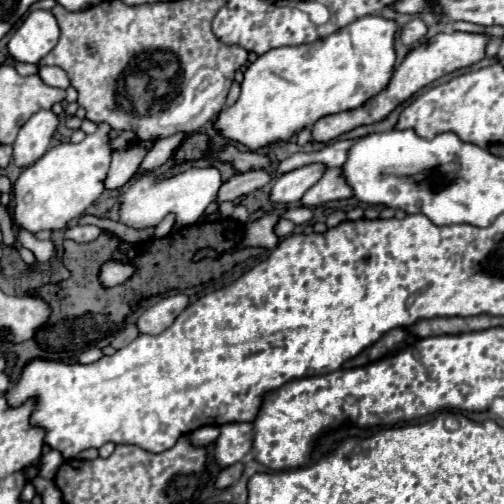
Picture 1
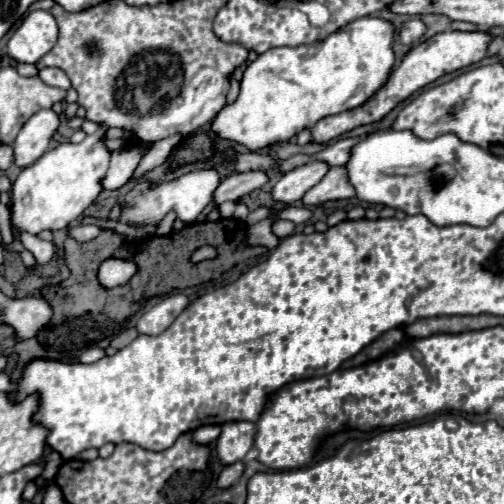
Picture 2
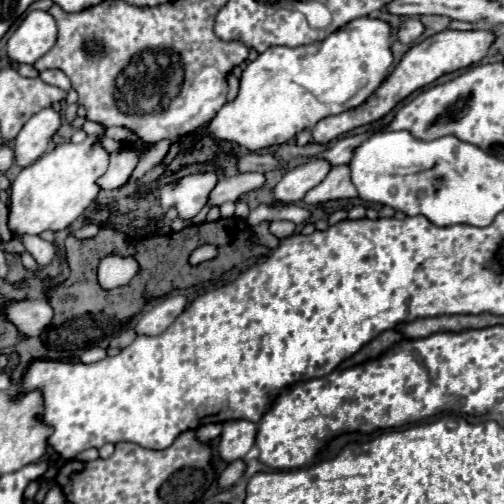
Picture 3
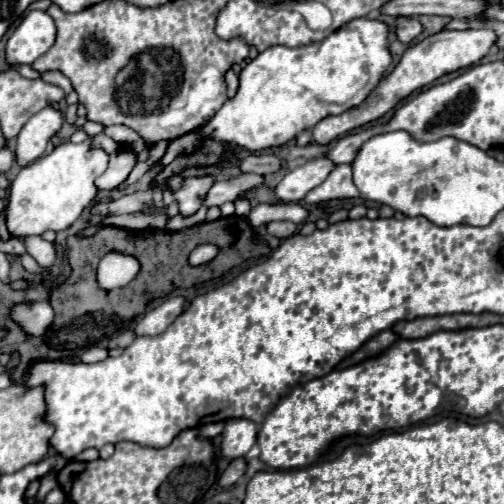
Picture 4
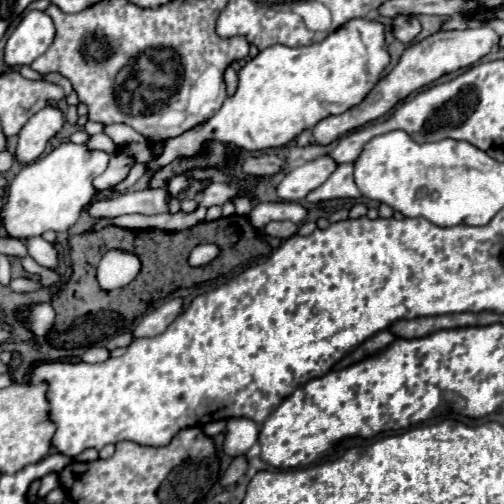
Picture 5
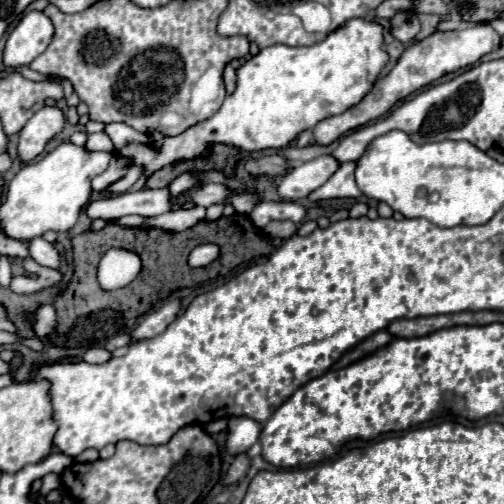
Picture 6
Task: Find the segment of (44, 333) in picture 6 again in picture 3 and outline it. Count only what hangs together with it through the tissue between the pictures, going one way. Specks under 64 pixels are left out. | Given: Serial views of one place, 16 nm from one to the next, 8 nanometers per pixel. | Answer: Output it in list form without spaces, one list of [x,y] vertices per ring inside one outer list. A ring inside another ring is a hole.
[[[22,300],[8,306],[8,318],[24,336],[40,336],[52,322],[52,306],[46,300]]]

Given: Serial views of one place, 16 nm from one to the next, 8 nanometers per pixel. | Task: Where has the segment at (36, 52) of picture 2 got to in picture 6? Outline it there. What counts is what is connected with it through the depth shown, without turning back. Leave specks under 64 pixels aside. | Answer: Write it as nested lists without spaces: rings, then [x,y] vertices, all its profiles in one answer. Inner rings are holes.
[[[26,12],[6,40],[4,66],[28,66],[36,56],[40,56],[46,50],[52,34],[54,26],[48,16],[44,16],[42,12]]]

